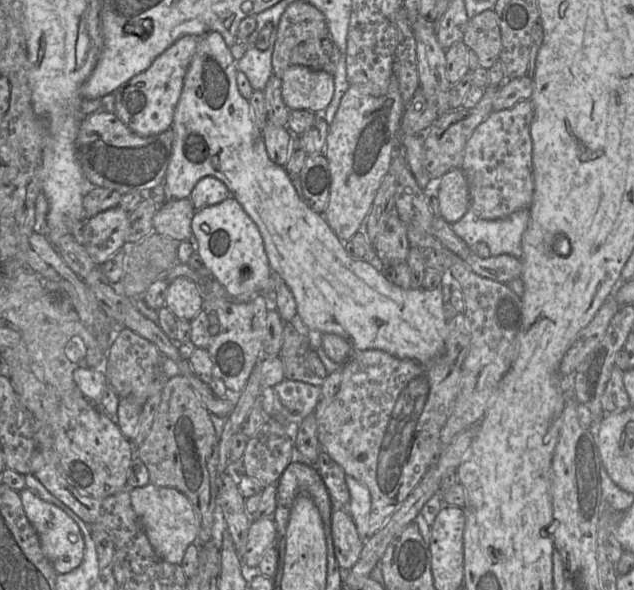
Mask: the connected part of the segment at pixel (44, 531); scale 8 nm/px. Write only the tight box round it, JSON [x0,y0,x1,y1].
[19,488,84,574]

